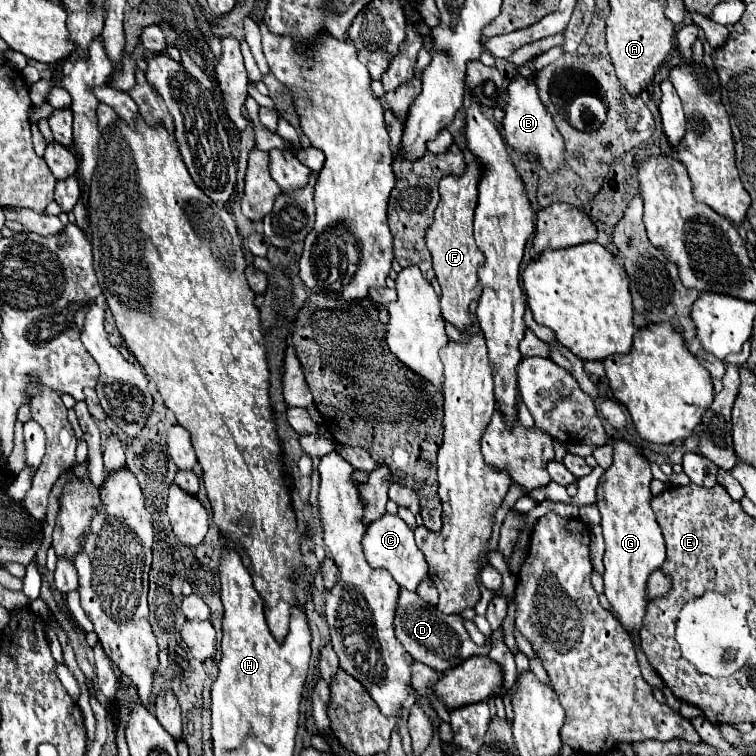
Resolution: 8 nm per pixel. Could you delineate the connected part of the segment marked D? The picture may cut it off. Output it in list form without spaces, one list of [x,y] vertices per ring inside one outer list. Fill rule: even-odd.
[[[400,589],[394,627],[396,627],[396,637],[400,639],[404,649],[416,661],[426,663],[428,667],[432,667],[438,673],[444,673],[444,671],[456,667],[458,663],[462,663],[462,657],[486,655],[490,649],[488,645],[478,647],[472,643],[472,639],[464,627],[464,619],[460,615],[448,617],[448,615],[440,613],[434,605],[424,603],[414,591],[408,591],[408,589]]]

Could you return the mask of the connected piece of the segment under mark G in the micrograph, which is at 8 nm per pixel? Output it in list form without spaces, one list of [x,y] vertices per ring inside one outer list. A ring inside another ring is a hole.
[[[618,441],[614,445],[614,463],[602,475],[598,485],[598,507],[602,515],[602,529],[606,541],[604,595],[612,605],[612,615],[618,619],[618,623],[632,639],[640,633],[646,609],[650,605],[646,591],[648,577],[666,561],[664,537],[650,507],[650,481],[652,471],[648,461],[642,455],[638,455],[638,451],[630,443]]]

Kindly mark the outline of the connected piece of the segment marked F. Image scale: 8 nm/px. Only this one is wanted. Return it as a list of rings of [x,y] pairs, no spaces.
[[[476,161],[468,163],[466,171],[460,177],[444,177],[440,181],[440,205],[436,207],[436,217],[432,227],[426,233],[426,247],[432,253],[434,273],[442,287],[440,305],[442,317],[446,323],[454,325],[460,333],[468,333],[470,327],[470,303],[480,299],[478,267],[486,261],[484,253],[478,249],[472,231],[472,217],[476,209]]]

